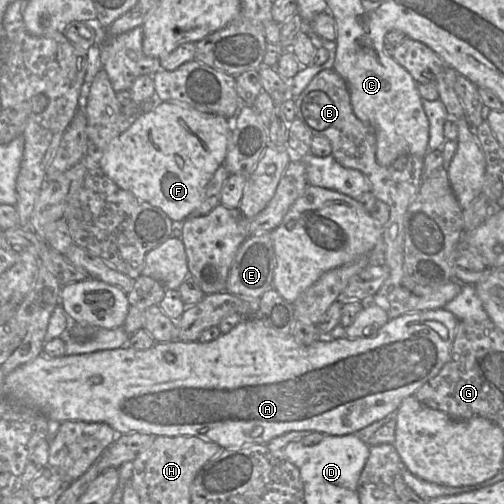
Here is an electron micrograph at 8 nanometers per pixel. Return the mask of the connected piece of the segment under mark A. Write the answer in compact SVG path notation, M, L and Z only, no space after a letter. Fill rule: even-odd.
M444 308L413 312L390 319L375 335L362 338L338 338L316 341L310 345L299 344L291 335L282 335L269 327L261 317L244 317L233 329L210 342L181 341L156 343L146 350L136 350L128 345L111 350L100 350L82 355L64 355L50 358L44 354L17 367L4 382L4 397L36 409L49 420L102 422L110 425L117 434L149 434L153 436L192 436L218 444L222 449L236 449L257 444L268 444L273 438L291 431L311 431L323 435L343 436L355 434L371 423L396 412L401 402L415 394L426 382L434 378L449 360L452 343L459 320Z

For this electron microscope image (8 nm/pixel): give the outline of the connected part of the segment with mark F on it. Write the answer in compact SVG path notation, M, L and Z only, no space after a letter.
M163 101L152 111L139 115L126 130L113 139L109 145L100 152L98 164L103 172L120 188L132 193L139 199L147 201L153 206L159 207L170 217L171 220L184 221L188 218L191 212L199 206L204 198L207 183L210 181L217 168L224 164L230 134L231 129L229 119L225 117L199 111L182 101Z

